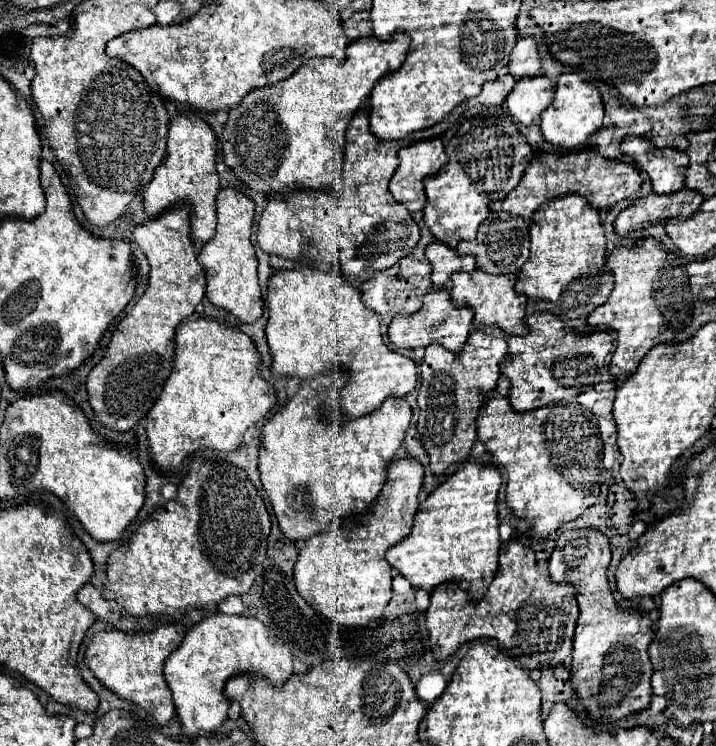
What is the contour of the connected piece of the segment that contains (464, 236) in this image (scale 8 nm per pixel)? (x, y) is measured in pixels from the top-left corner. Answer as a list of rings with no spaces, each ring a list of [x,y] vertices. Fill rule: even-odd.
[[[477,106],[477,108],[467,108],[461,114],[457,134],[447,142],[445,152],[449,156],[447,166],[439,174],[429,176],[425,180],[427,204],[423,210],[423,218],[437,240],[447,244],[449,248],[457,248],[461,240],[475,240],[479,224],[489,214],[489,204],[493,200],[505,198],[505,194],[509,194],[519,184],[527,164],[533,158],[533,148],[529,146],[527,138],[519,132],[515,122],[507,116],[503,106]]]

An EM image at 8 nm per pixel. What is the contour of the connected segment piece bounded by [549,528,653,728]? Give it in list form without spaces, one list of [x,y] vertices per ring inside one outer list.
[[[595,528],[563,530],[549,560],[555,582],[571,582],[579,588],[579,622],[573,640],[571,684],[587,708],[595,728],[609,728],[615,720],[639,712],[651,702],[651,662],[647,648],[653,640],[651,620],[637,610],[625,610],[611,594],[607,568],[611,562],[609,538]]]

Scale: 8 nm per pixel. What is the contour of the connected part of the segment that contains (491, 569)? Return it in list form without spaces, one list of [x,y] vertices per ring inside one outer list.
[[[465,462],[453,476],[443,480],[421,502],[411,532],[387,550],[387,562],[397,568],[415,588],[431,592],[439,584],[455,578],[465,578],[471,584],[473,598],[481,598],[497,572],[501,548],[497,492],[501,474],[493,464]]]

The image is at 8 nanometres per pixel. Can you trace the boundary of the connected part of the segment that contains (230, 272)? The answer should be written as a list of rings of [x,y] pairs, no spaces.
[[[227,186],[217,194],[217,232],[203,244],[199,252],[199,262],[207,274],[207,298],[211,304],[229,310],[241,322],[255,322],[263,312],[261,288],[257,282],[257,256],[251,246],[251,226],[253,226],[255,204],[249,196]]]

